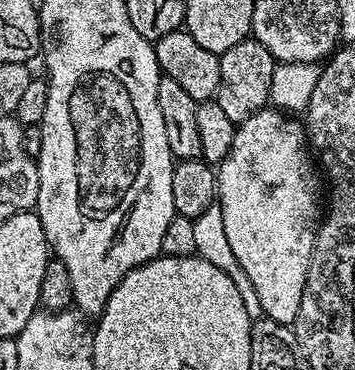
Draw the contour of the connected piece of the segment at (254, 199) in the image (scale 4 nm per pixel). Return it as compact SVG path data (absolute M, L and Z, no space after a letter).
M278 108L256 110L253 116L236 125L233 144L225 160L217 166L217 205L233 255L245 270L245 276L249 276L264 315L288 324L294 323L297 308L301 308L301 292L305 288L305 276L315 247L315 232L321 221L317 162L304 123L295 118L298 117Z

